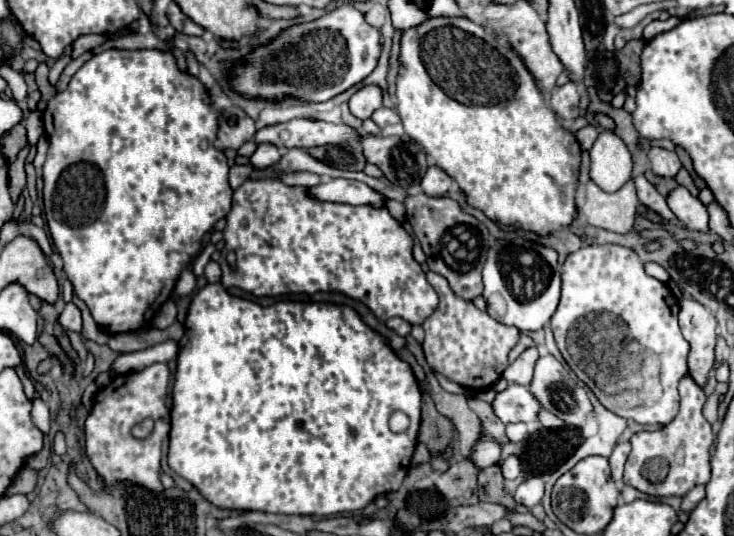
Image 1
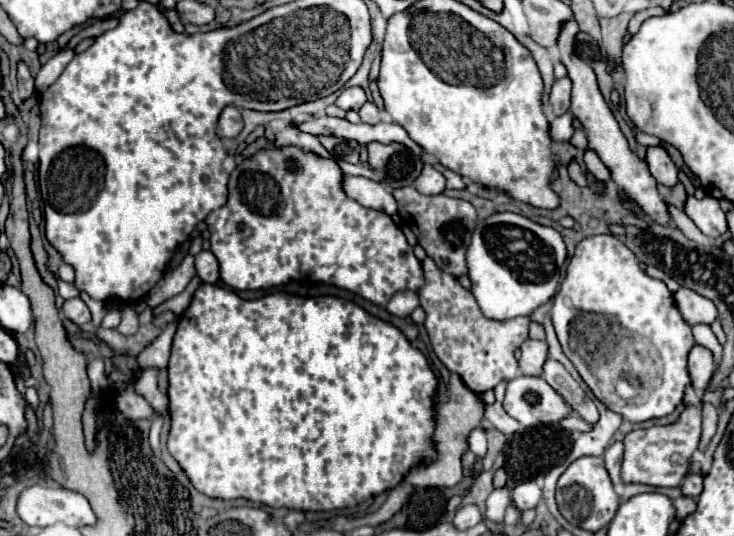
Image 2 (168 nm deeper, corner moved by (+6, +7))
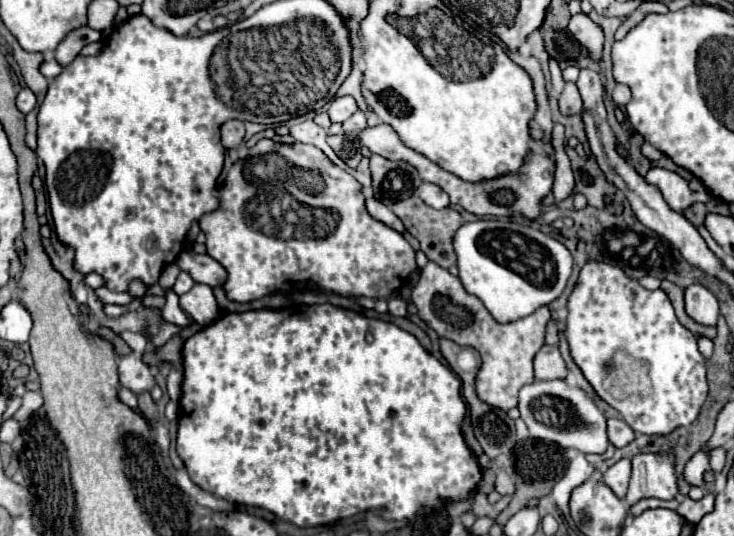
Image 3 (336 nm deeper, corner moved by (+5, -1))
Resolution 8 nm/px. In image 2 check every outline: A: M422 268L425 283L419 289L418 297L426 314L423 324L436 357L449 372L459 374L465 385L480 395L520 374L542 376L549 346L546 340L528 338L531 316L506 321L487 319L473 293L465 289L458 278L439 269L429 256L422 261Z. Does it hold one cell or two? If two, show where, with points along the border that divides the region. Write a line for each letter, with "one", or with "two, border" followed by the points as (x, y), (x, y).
A: two, border (528, 338), (520, 345), (517, 351), (517, 365), (520, 373)

